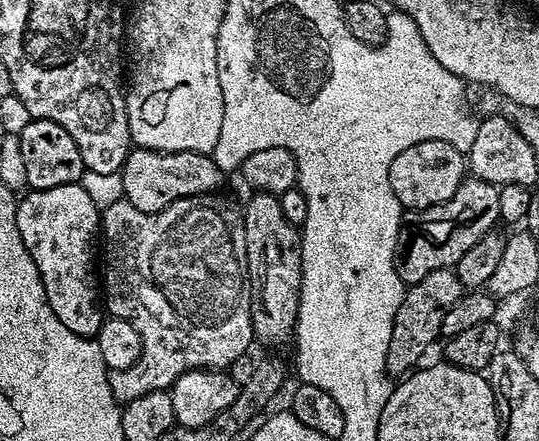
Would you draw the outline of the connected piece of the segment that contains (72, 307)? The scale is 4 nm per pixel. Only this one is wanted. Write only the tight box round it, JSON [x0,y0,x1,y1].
[17,182,103,339]

